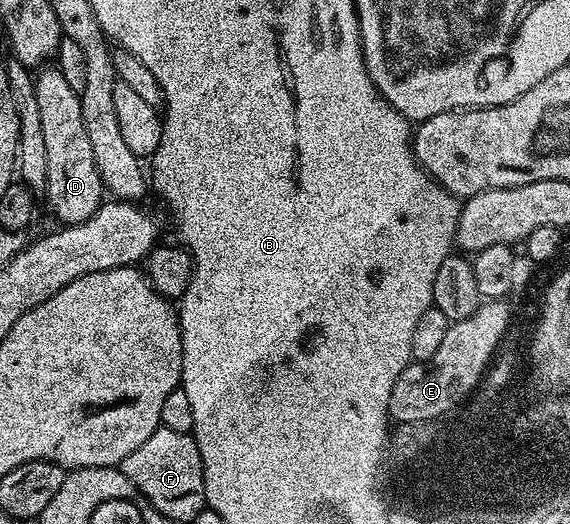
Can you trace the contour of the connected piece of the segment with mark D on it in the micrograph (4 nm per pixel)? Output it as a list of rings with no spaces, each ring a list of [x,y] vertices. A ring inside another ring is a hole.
[[[45,66],[36,73],[35,94],[39,102],[39,113],[45,151],[47,153],[47,178],[44,189],[45,197],[52,212],[61,220],[62,225],[78,224],[86,221],[98,211],[105,196],[104,184],[98,168],[95,166],[95,158],[92,153],[91,142],[88,141],[87,128],[83,123],[81,110],[81,97],[65,79],[63,74],[55,66]]]

